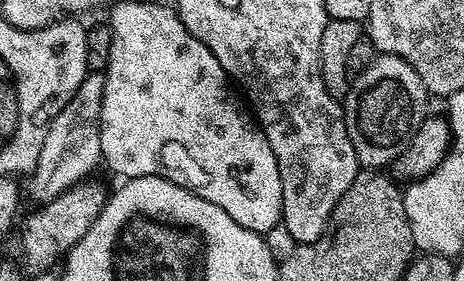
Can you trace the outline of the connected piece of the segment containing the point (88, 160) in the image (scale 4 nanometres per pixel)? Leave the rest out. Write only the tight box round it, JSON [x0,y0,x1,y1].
[29,71,105,203]

